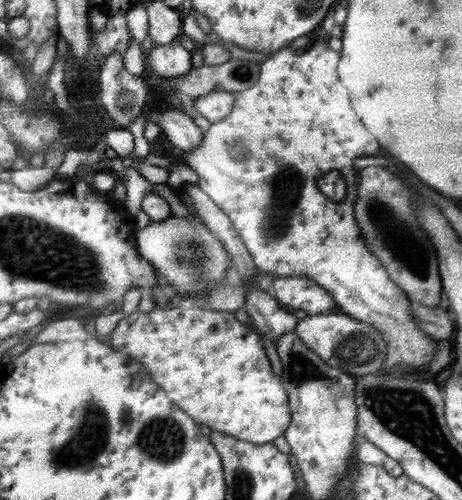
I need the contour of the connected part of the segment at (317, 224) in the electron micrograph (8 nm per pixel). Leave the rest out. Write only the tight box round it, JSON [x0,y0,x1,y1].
[176,44,436,372]

